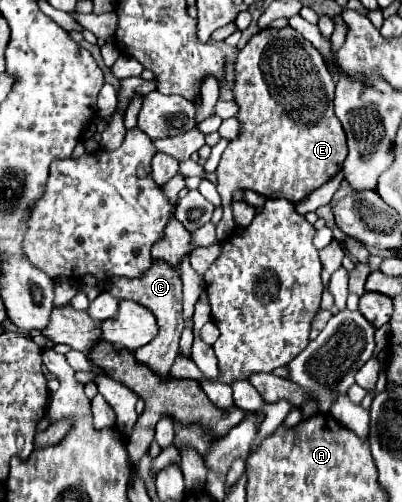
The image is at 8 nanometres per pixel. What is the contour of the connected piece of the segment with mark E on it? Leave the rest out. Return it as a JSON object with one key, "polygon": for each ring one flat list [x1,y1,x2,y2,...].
{"polygon":[[291,27,285,29,261,29,255,33,247,45,239,51,235,63,235,85,233,101,237,105,235,119,241,129,239,135,225,149,221,163,217,167,217,191,223,199,223,219,217,223,217,239,225,239,235,231,235,221,231,213,231,199,237,189,251,189,267,199,289,199,291,203,301,203,315,189,331,181,343,167,347,157,347,137,343,125,339,123,335,109,335,79,331,77,321,53]]}

